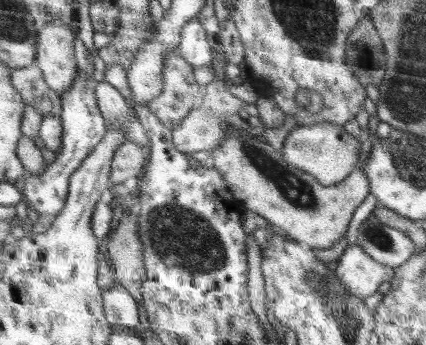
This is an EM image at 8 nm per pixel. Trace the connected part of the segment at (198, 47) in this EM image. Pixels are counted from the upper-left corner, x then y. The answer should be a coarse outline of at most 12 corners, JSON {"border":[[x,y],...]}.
{"border":[[197,17],[183,28],[180,54],[206,66],[213,50]]}

